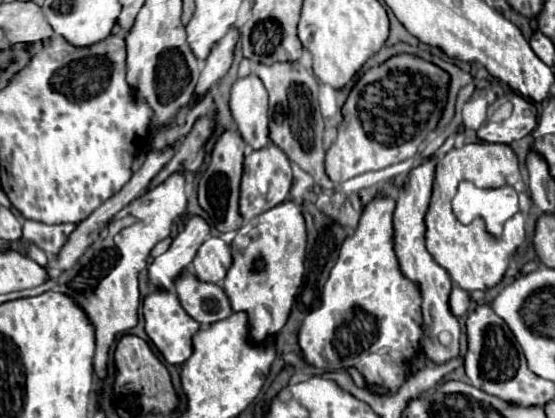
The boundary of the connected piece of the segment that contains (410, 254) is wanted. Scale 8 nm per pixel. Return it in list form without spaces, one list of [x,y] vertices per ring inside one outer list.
[[[425,160],[419,168],[413,168],[409,174],[407,184],[399,190],[397,208],[393,216],[395,224],[395,252],[401,264],[403,274],[417,282],[421,286],[423,294],[423,350],[429,360],[435,364],[443,364],[451,358],[459,356],[459,336],[461,328],[457,318],[449,310],[449,292],[451,292],[451,278],[445,268],[441,268],[435,258],[425,248],[425,214],[429,208],[429,196],[431,196],[431,184],[433,184],[433,172],[435,172],[435,160]]]

